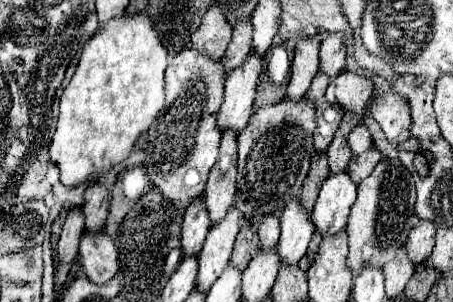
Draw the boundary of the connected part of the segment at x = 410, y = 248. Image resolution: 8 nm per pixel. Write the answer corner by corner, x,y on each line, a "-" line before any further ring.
419,219
417,227
409,233
407,243
405,243
405,249
407,249
407,255
409,255
411,263
415,267
423,265
429,259
429,255
433,251
433,245
435,245
435,227
433,227
433,223

